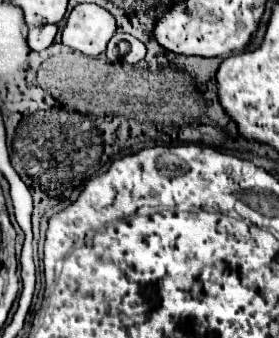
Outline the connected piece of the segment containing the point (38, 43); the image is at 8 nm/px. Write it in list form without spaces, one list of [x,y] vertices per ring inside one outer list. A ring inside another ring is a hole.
[[[38,26],[38,28],[30,30],[30,34],[28,34],[28,48],[34,50],[34,52],[46,50],[52,44],[56,32],[58,32],[56,26]]]

